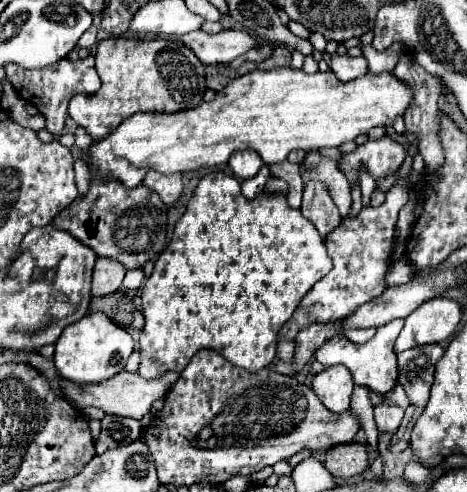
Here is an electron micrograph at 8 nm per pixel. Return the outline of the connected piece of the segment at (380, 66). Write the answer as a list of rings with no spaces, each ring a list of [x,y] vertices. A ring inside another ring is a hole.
[[[394,42],[394,46],[386,48],[384,52],[376,52],[372,46],[362,46],[362,54],[364,58],[370,62],[368,68],[372,74],[378,74],[378,72],[392,72],[396,62],[400,60],[400,56],[404,54],[404,44],[402,42]]]

